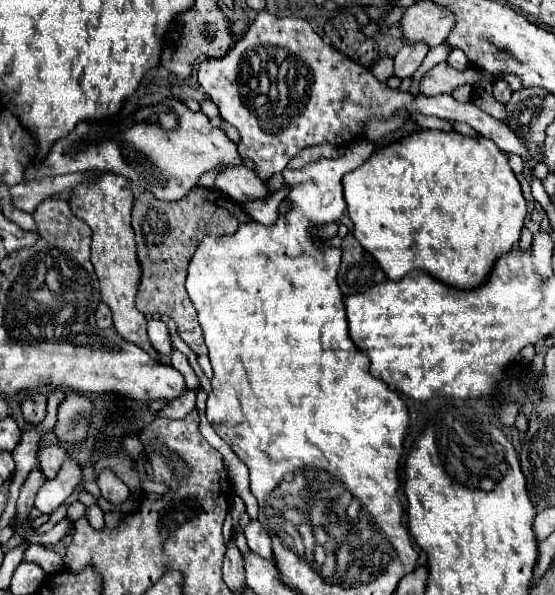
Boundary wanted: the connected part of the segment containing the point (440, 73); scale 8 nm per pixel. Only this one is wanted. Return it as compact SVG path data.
M438 63L434 65L420 81L420 93L422 95L440 95L440 93L452 93L456 87L460 85L472 85L480 79L486 79L486 81L496 81L496 79L504 79L512 85L512 89L520 89L522 83L516 79L516 75L506 75L506 77L498 77L498 75L488 75L486 71L478 71L478 69L468 69L468 71L456 71L452 67L448 67L446 63Z

